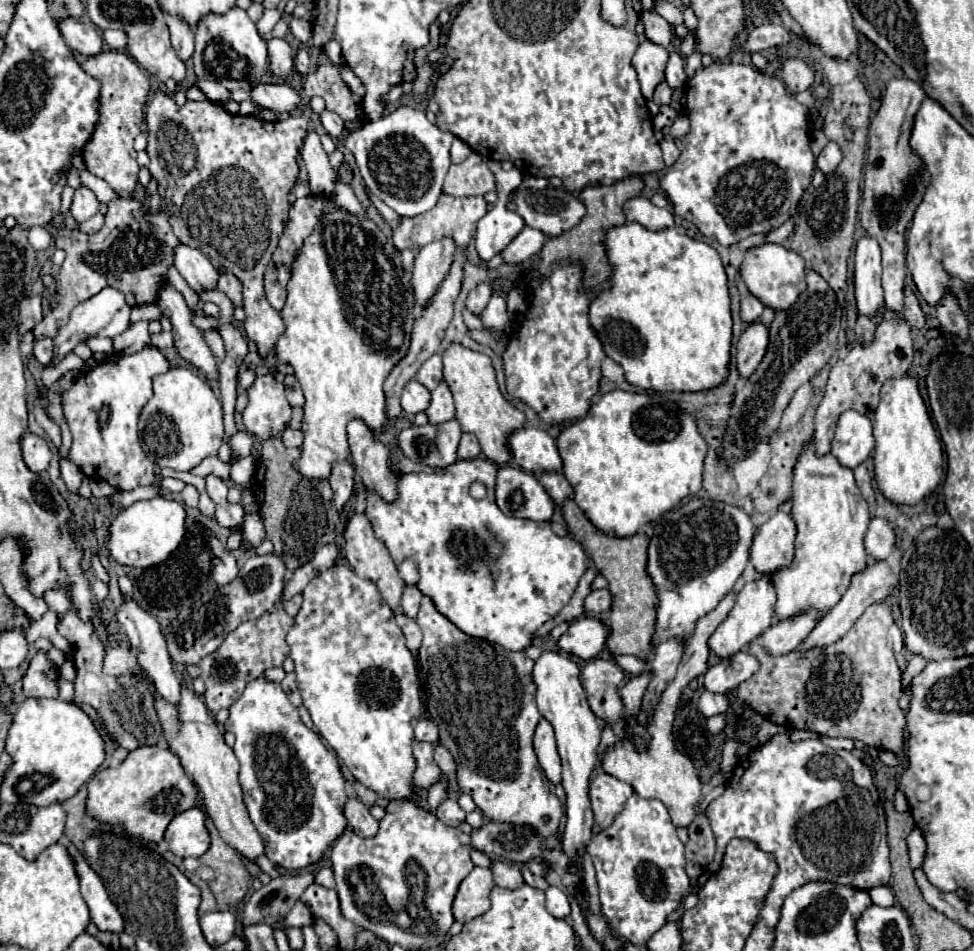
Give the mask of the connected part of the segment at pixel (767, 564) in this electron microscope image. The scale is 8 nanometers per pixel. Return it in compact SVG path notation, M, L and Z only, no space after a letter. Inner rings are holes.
M777 511L769 521L765 521L757 529L749 561L759 573L771 575L793 561L795 551L793 543L795 543L795 521L791 519L789 513Z

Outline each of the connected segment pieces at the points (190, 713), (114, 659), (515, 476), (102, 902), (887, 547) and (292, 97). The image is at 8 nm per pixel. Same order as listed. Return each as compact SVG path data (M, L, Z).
M183 683L179 705L171 705L155 695L155 707L163 723L163 735L167 739L167 745L179 757L185 773L191 775L195 785L199 787L203 795L203 805L213 819L221 839L229 847L239 851L245 859L255 861L259 855L265 853L265 845L243 803L243 793L239 785L239 761L233 749L223 741L223 733L219 731L215 719L211 719L205 703L201 703L201 697L189 691Z
M113 645L107 649L105 655L105 663L103 663L103 671L107 675L125 675L129 673L133 667L137 665L137 649L133 649L133 645Z
M505 465L497 471L497 505L505 515L531 521L551 521L553 501L533 473Z
M73 843L67 845L67 851L69 851L69 857L71 857L73 865L75 865L75 873L79 877L81 895L83 895L83 899L89 905L91 921L101 931L121 933L123 931L123 917L117 911L117 907L111 903L101 877L89 867L89 863L83 857L83 853Z
M879 517L871 519L867 535L865 535L865 549L877 561L883 561L893 553L895 533L893 533L893 527L889 521L879 519Z
M257 83L247 93L253 103L257 103L265 109L271 109L279 115L291 113L301 103L297 91L285 83Z

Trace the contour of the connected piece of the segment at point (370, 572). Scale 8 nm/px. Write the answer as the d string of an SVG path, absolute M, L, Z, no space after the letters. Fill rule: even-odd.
M353 515L353 517L349 519L347 527L345 527L345 557L347 557L349 565L351 565L351 569L353 569L359 577L371 579L371 581L377 585L381 597L389 603L389 607L391 607L393 611L399 609L399 605L401 605L401 595L403 595L403 589L405 589L405 581L399 577L397 565L393 563L389 551L385 549L385 543L379 541L379 539L373 535L373 529L371 529L371 525L369 525L369 521L367 521L365 515Z

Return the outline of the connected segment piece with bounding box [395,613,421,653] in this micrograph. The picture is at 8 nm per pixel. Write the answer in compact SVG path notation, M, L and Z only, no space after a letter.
M397 613L397 615L395 615L395 621L397 621L397 625L401 627L401 631L403 631L405 639L407 639L409 651L411 651L411 653L417 653L417 649L419 649L419 645L421 645L421 629L419 629L419 625L415 623L415 619L411 619L411 617L403 615L403 613Z

